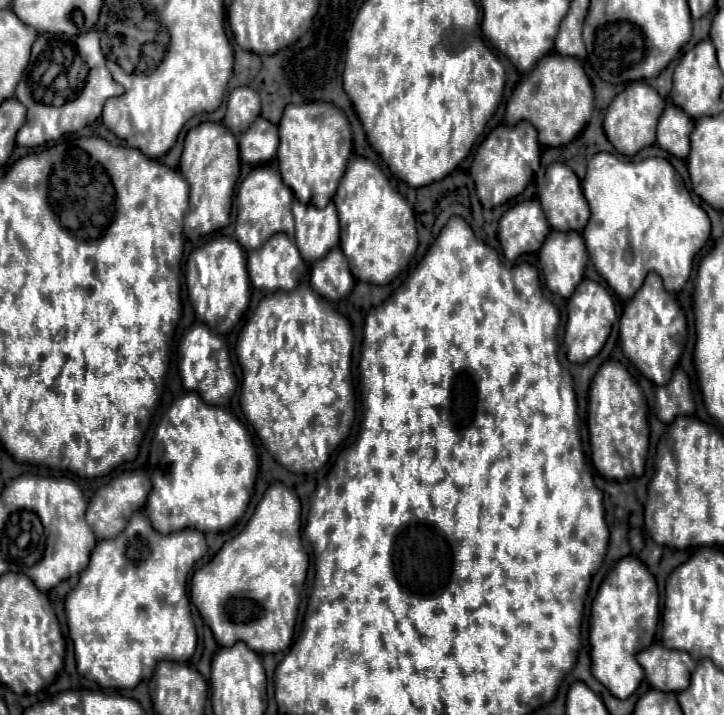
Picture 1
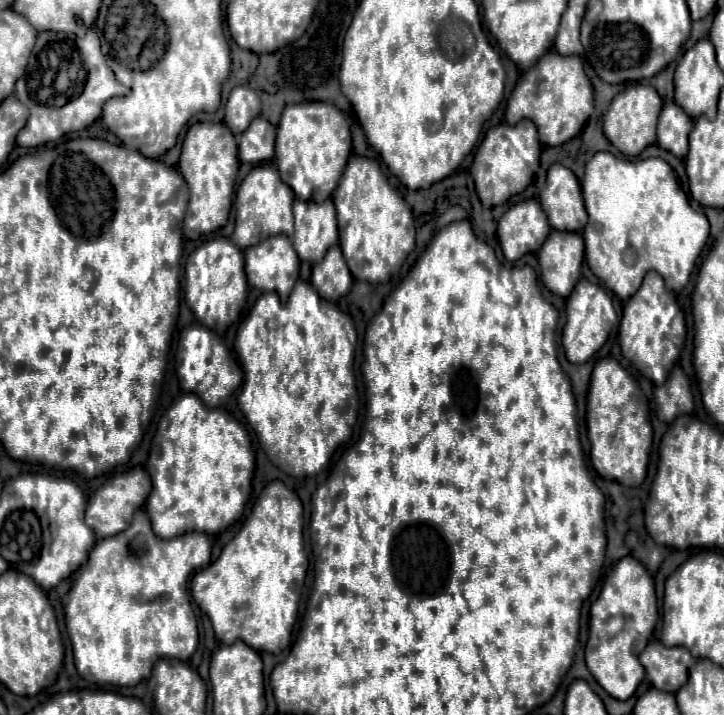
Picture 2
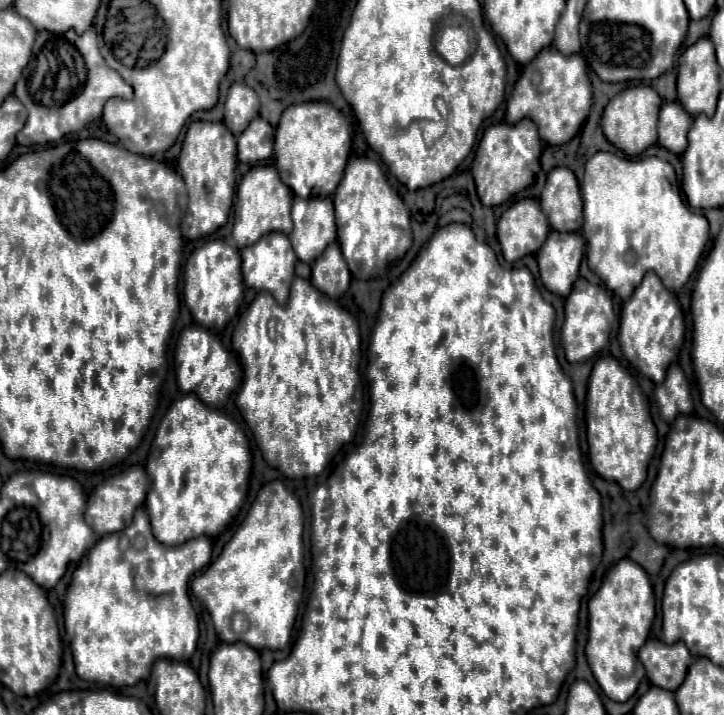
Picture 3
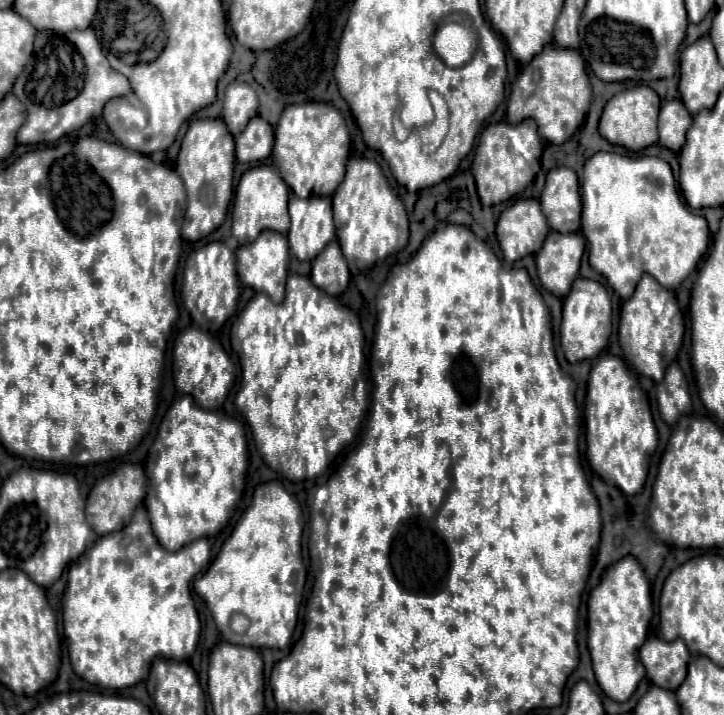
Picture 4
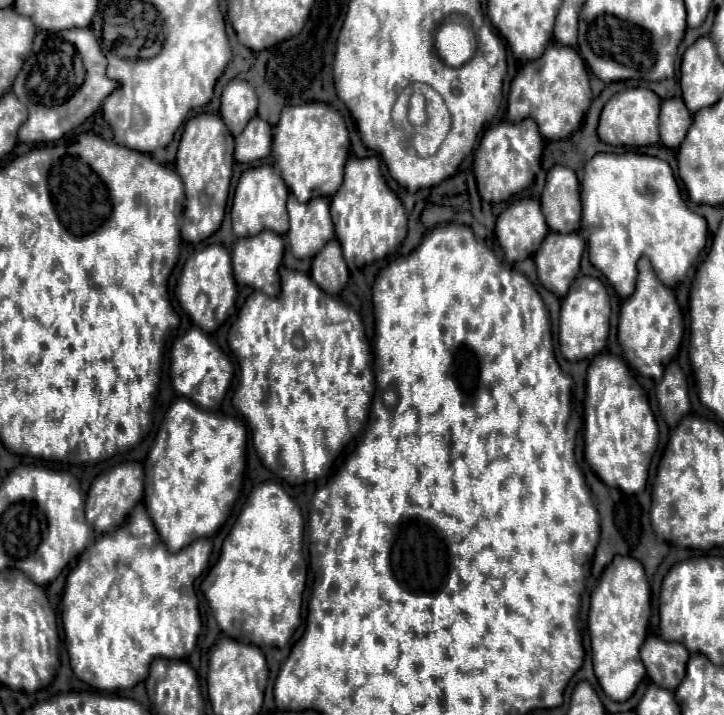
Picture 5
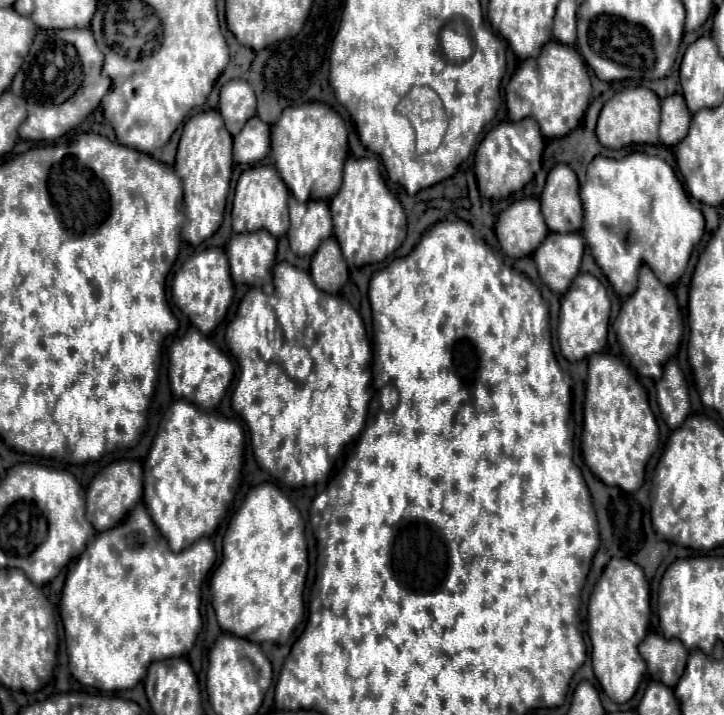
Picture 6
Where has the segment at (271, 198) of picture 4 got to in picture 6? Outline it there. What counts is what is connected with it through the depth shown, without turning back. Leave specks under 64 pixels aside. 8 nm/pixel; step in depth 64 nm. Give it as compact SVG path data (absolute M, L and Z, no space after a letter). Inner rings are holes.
M254 166L250 170L244 170L236 184L236 194L232 204L232 230L234 232L268 230L274 238L284 236L290 228L286 202L288 202L288 188L272 166Z

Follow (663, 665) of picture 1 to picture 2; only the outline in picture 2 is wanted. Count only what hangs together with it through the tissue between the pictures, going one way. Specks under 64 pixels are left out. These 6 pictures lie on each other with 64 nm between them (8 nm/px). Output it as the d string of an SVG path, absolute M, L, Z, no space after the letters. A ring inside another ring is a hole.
M652 640L644 652L640 652L640 664L646 668L646 678L654 688L664 692L676 692L688 680L688 670L696 660L682 646L666 648L658 640Z

